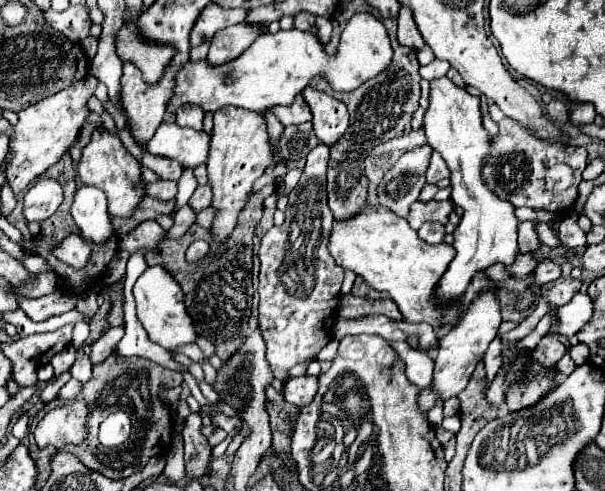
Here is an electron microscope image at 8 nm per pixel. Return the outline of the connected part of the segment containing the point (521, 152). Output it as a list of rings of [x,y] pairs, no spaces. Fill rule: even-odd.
[[[489,105],[489,115],[491,119],[499,125],[499,135],[491,137],[491,149],[489,149],[489,159],[485,161],[483,167],[483,179],[487,187],[499,197],[513,207],[531,207],[533,211],[551,211],[551,213],[563,213],[567,211],[573,201],[577,199],[577,187],[581,183],[581,173],[587,165],[587,151],[585,147],[575,147],[571,145],[571,153],[567,145],[561,143],[547,143],[541,139],[535,139],[527,129],[523,129],[519,123],[509,119],[497,105]],[[555,163],[569,163],[575,175],[575,183],[563,191],[563,193],[549,193],[545,189],[545,171],[555,165]]]

